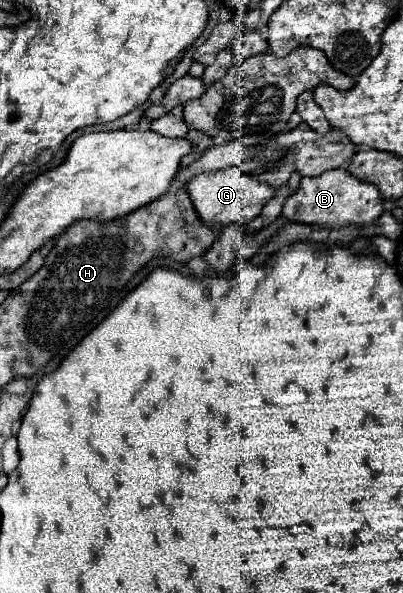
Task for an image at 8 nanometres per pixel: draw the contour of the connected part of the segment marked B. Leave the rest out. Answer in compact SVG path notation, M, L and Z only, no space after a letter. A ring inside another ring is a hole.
M333 169L319 177L303 177L299 189L285 201L283 215L297 223L317 223L317 225L365 225L375 221L383 213L383 199L379 191L369 181L359 181L351 177L345 169Z

